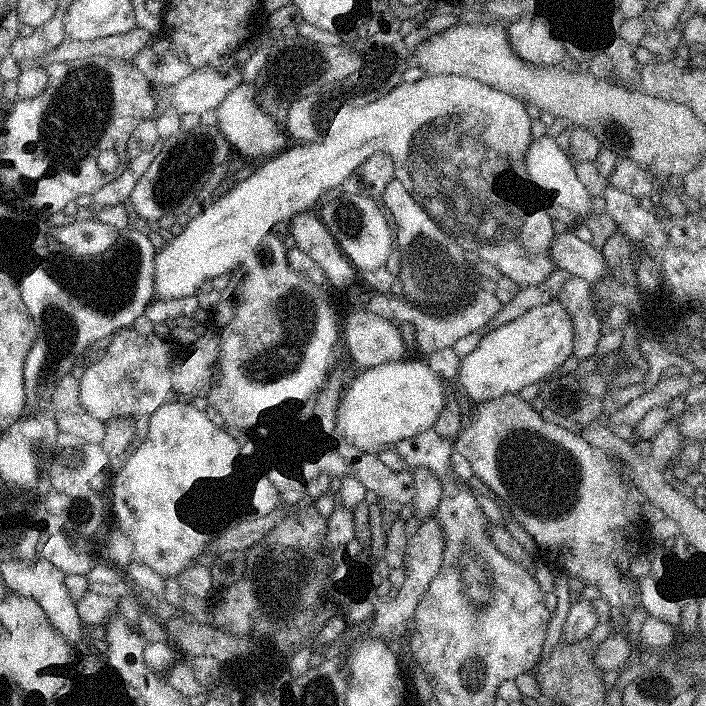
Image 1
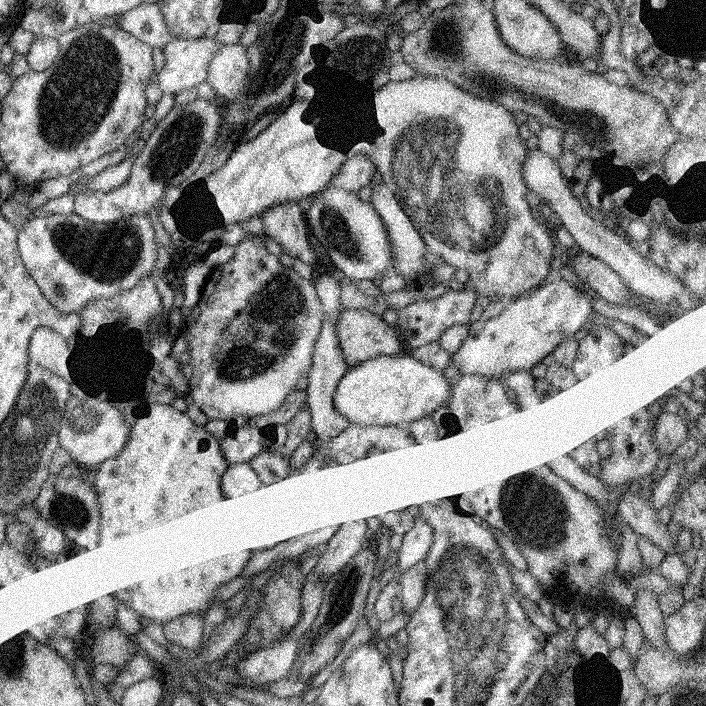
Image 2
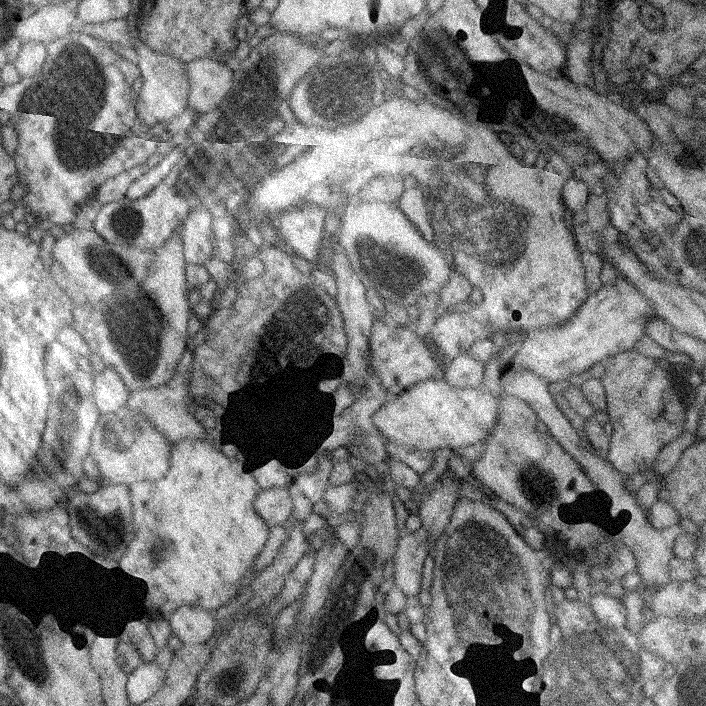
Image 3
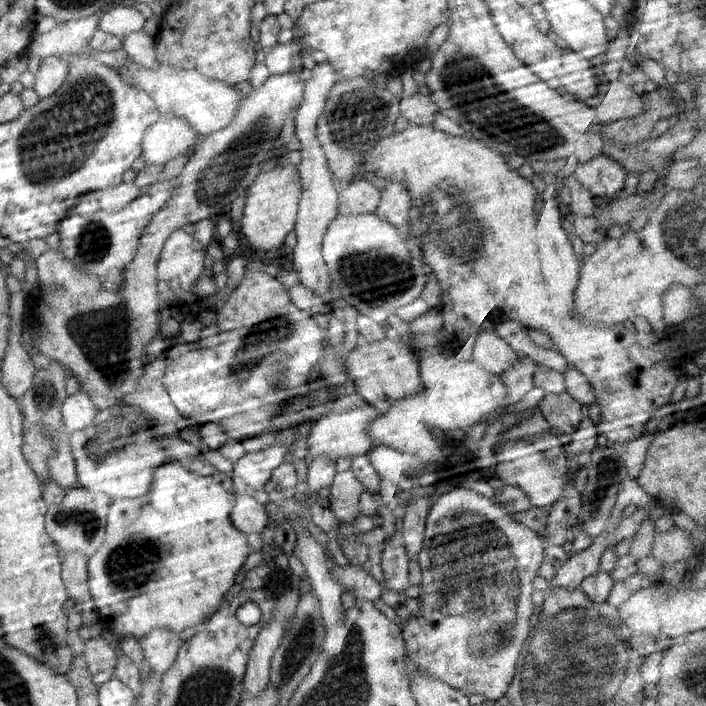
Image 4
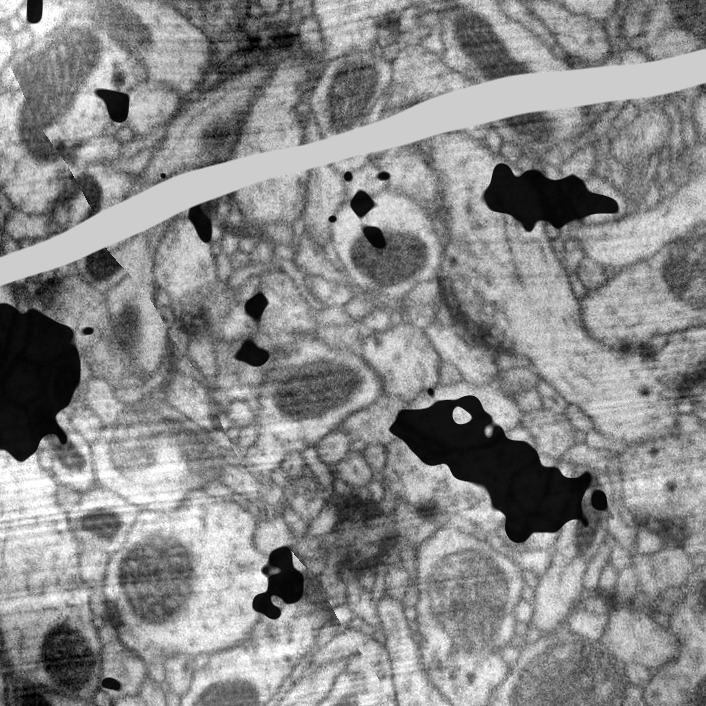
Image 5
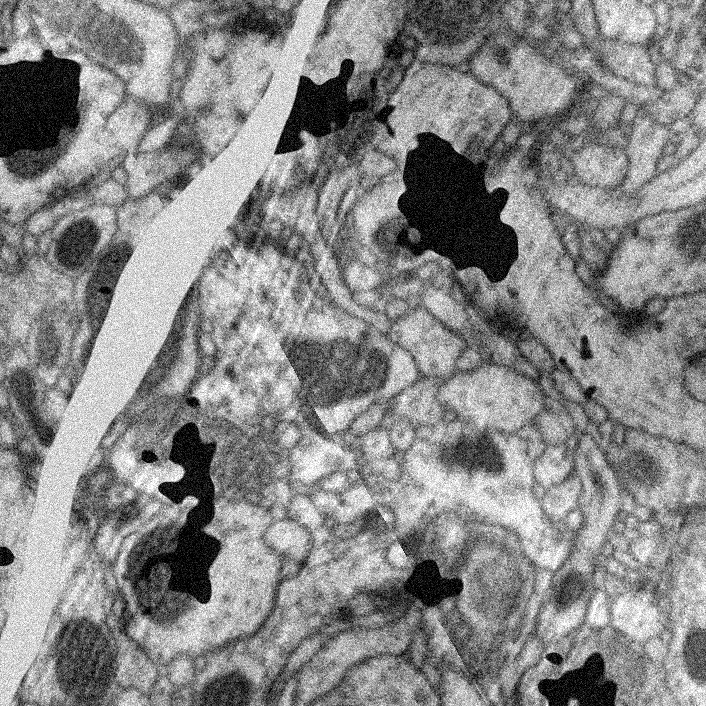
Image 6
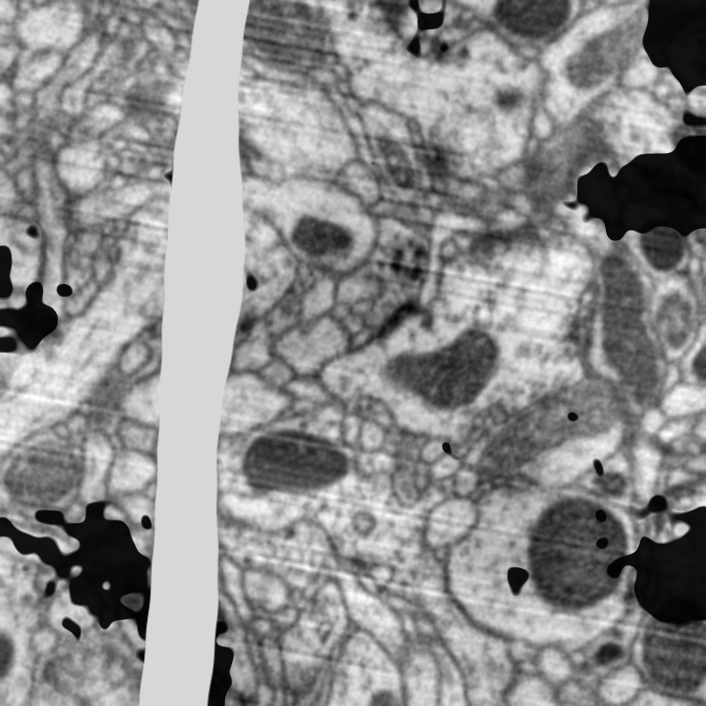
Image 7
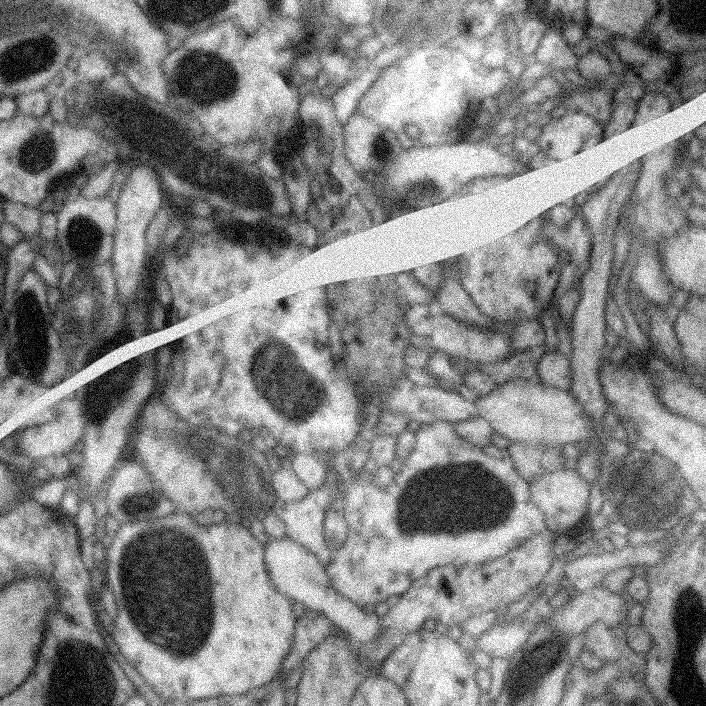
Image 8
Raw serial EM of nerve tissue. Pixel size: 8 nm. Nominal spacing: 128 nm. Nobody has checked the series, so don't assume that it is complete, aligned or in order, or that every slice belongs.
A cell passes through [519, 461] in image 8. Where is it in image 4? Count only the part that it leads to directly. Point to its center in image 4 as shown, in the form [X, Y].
[563, 413]

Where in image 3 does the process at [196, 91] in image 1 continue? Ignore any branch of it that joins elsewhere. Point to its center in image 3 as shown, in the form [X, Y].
[164, 93]

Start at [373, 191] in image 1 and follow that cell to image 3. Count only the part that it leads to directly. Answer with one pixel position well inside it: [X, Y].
[387, 188]

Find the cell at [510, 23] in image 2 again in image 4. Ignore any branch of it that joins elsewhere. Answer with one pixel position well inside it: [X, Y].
[559, 68]

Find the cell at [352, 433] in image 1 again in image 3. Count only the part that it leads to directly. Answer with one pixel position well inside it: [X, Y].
[432, 415]

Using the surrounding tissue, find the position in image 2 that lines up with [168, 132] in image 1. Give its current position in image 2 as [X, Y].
[171, 98]

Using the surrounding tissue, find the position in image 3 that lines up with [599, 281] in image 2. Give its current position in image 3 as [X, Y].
[629, 307]

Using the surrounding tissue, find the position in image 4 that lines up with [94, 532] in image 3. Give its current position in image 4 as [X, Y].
[67, 545]

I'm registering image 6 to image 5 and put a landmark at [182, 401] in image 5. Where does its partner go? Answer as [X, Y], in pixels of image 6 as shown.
[210, 403]

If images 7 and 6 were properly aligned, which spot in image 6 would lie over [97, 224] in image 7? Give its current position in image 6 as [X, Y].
[581, 216]

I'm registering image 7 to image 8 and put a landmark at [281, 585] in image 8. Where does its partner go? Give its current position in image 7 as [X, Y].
[454, 543]

